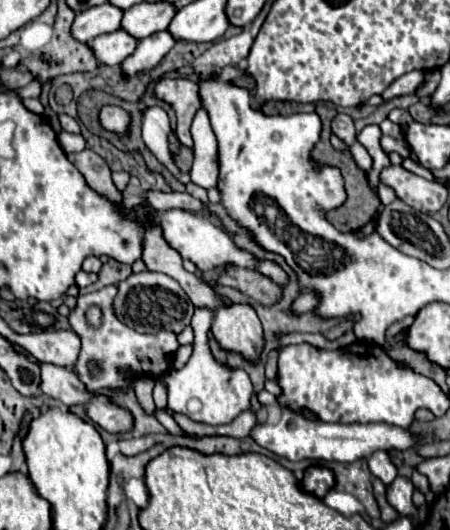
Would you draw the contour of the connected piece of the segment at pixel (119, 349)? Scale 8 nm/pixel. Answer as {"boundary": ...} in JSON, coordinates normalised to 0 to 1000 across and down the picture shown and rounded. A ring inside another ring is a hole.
{"boundary":[[[240,538],[222,549],[196,553],[196,557],[173,557],[169,579],[160,583],[151,609],[160,617],[160,625],[182,640],[182,658],[173,670],[173,681],[164,685],[164,704],[178,711],[178,719],[191,726],[191,734],[200,742],[213,742],[222,734],[244,734],[244,738],[267,738],[280,742],[284,734],[298,730],[307,711],[338,711],[338,715],[360,715],[373,696],[382,692],[382,674],[391,666],[391,658],[400,655],[391,632],[382,625],[360,621],[347,632],[329,632],[329,628],[307,628],[289,617],[280,617],[253,591],[253,560],[262,553],[258,538]],[[200,575],[222,575],[227,591],[231,591],[231,606],[222,621],[204,621],[191,613],[191,583]],[[196,681],[213,681],[227,696],[227,708],[218,715],[204,715],[200,708],[191,708],[191,685]]]}

